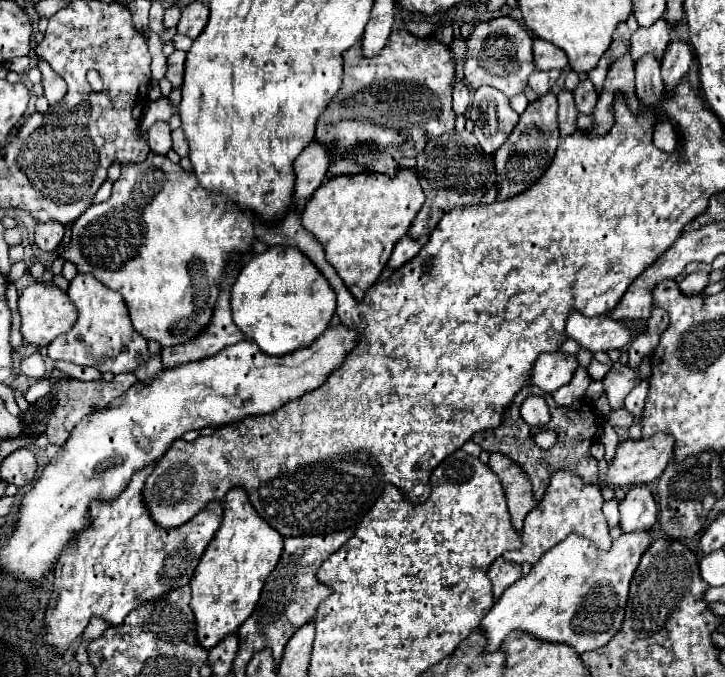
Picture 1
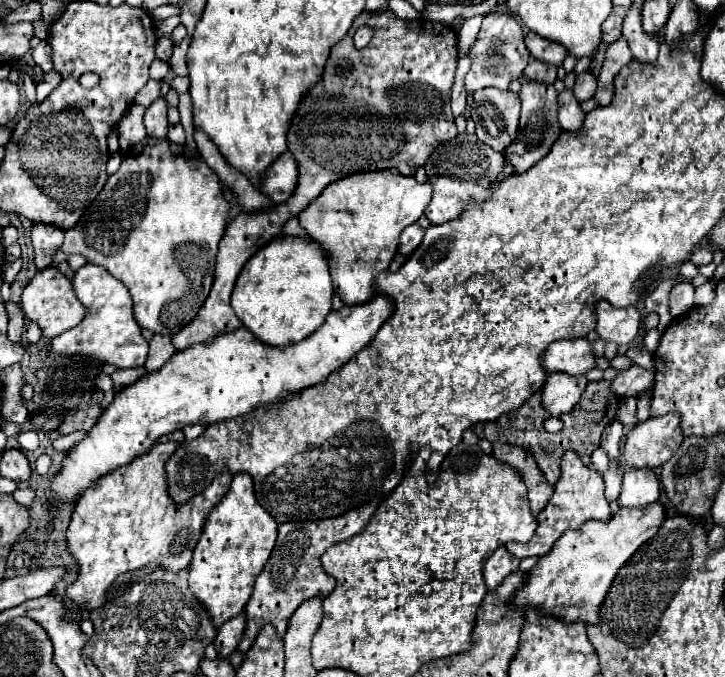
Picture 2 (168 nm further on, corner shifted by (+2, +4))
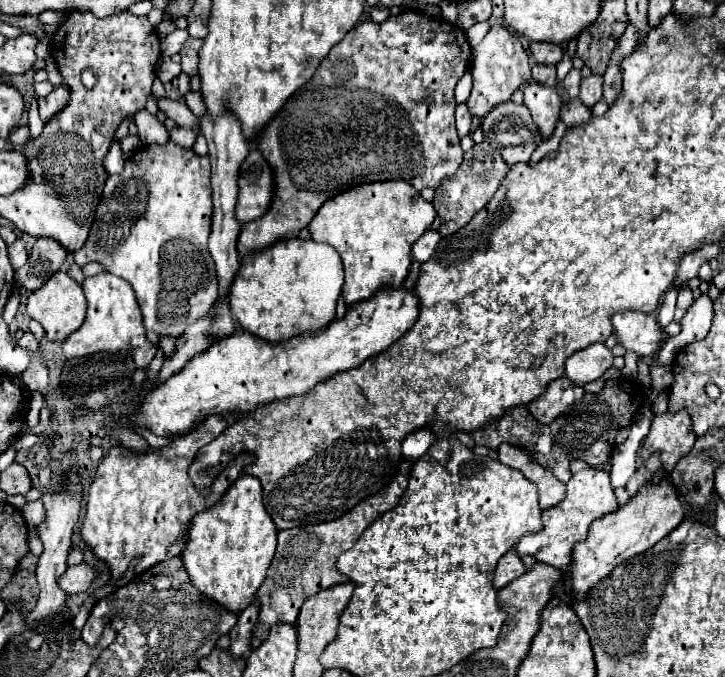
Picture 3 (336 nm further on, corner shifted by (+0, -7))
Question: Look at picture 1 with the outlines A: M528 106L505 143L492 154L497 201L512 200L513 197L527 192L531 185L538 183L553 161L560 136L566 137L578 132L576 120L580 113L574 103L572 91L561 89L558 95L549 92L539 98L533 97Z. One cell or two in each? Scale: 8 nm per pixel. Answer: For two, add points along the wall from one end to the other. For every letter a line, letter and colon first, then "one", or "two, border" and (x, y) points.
A: two, border (556, 95), (557, 128), (560, 135)

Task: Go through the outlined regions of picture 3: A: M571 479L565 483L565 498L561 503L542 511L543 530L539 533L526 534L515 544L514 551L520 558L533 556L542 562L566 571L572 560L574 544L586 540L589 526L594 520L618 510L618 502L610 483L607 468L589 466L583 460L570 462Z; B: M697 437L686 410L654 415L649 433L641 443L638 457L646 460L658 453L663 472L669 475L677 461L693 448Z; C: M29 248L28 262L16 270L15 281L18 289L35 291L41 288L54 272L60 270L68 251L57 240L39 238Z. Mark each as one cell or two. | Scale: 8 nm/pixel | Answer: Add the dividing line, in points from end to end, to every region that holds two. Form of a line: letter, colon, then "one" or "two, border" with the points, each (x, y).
A: one
B: one
C: one

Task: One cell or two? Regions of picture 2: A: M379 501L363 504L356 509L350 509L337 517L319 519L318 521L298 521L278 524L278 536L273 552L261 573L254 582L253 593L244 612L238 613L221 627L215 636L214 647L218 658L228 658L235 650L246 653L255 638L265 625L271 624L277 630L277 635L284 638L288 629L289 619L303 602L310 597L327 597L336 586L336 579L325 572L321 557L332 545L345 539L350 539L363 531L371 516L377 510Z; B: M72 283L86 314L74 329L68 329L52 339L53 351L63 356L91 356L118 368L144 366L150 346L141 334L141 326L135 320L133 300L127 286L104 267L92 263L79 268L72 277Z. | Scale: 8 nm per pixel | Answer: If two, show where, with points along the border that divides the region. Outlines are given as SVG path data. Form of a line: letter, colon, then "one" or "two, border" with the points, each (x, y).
A: two, border (245, 612), (245, 626), (238, 642), (238, 649)
B: one

